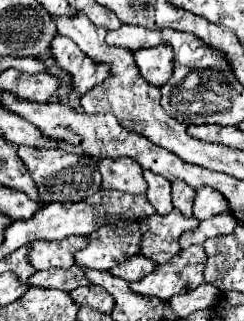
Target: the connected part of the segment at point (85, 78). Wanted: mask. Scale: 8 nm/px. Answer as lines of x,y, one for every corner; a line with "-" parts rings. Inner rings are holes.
55,36
51,42
51,56
57,68
71,76
71,90
77,96
89,92
95,84
103,82
107,76
107,66
95,64
87,54
83,54
75,42
65,36

